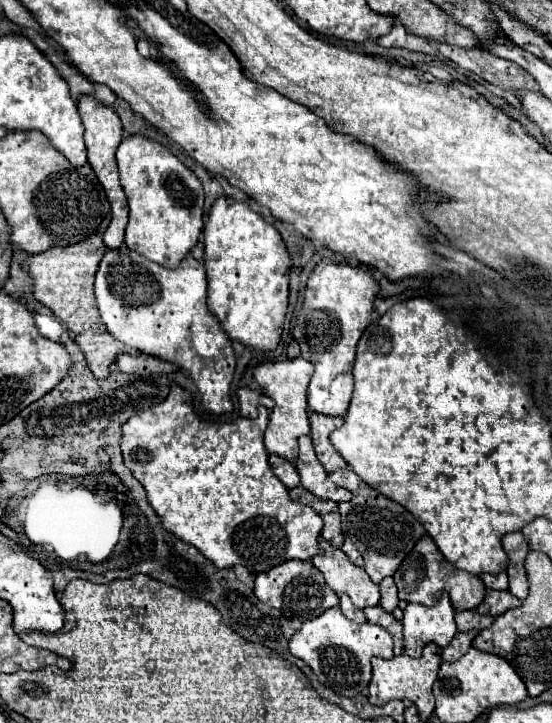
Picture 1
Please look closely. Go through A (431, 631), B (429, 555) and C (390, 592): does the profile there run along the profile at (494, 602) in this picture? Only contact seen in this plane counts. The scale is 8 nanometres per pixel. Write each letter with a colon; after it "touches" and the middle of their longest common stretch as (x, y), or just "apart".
A: apart
B: touches (482, 599)
C: apart

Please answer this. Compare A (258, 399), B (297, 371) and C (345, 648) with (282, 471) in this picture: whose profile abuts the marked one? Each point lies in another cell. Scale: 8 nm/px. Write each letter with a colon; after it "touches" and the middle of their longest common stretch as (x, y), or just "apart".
A: apart
B: touches (282, 458)
C: apart

